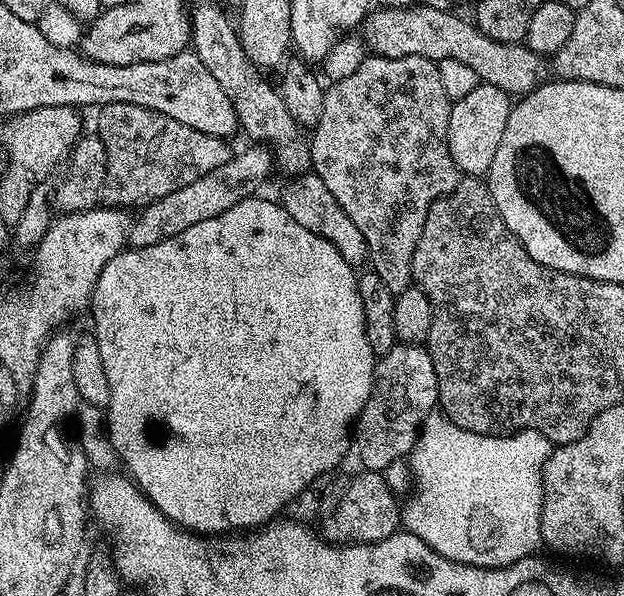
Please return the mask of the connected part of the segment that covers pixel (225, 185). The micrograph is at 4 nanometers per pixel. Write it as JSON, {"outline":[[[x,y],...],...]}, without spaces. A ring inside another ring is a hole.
{"outline":[[[250,144],[247,150],[235,153],[220,168],[212,168],[208,176],[188,184],[184,188],[176,188],[176,192],[168,192],[168,196],[160,196],[154,202],[141,207],[130,224],[129,245],[133,248],[148,248],[148,244],[160,244],[160,240],[168,240],[168,236],[180,236],[192,224],[200,224],[200,220],[212,220],[212,216],[220,216],[220,212],[228,212],[232,204],[240,204],[240,200],[253,198],[266,182],[270,169],[275,169],[276,162],[272,150],[266,144]]]}

